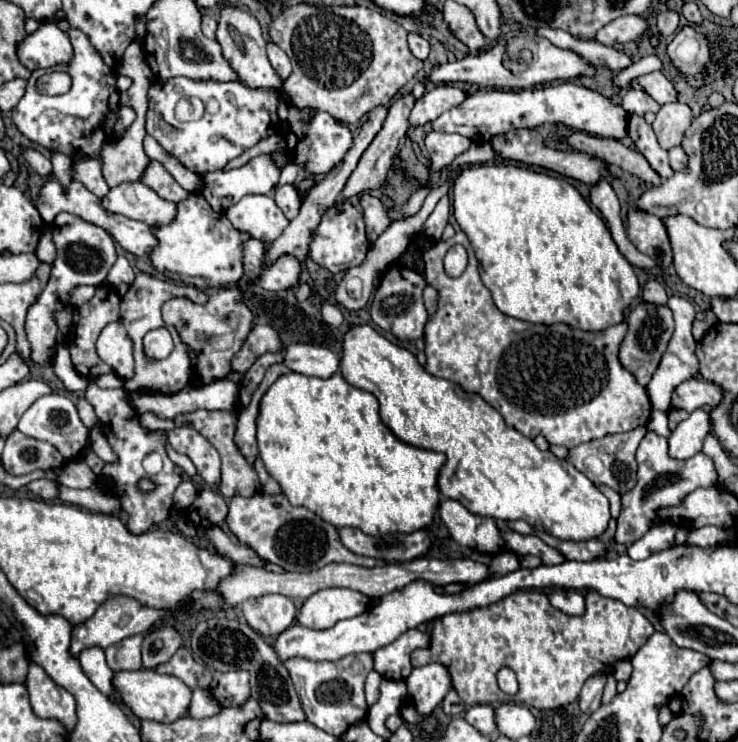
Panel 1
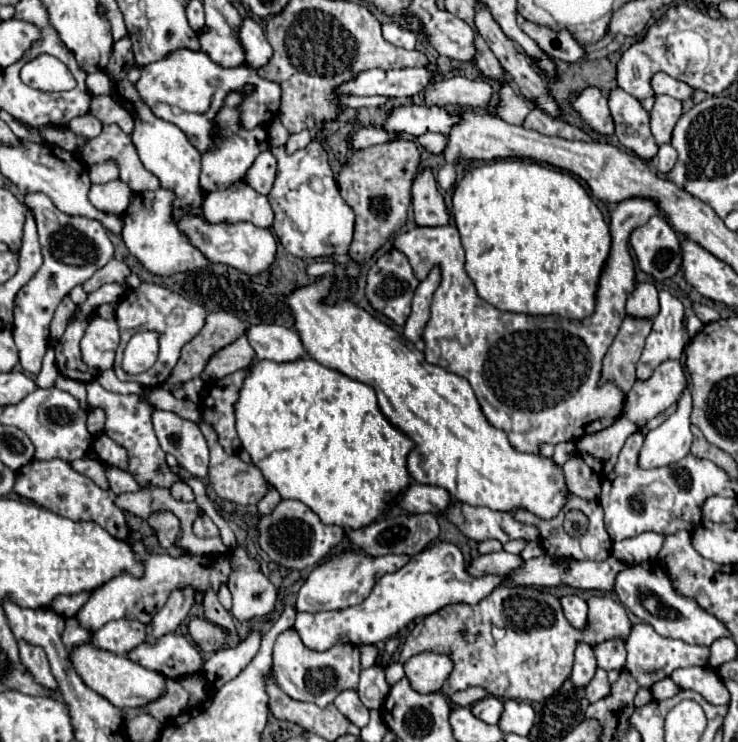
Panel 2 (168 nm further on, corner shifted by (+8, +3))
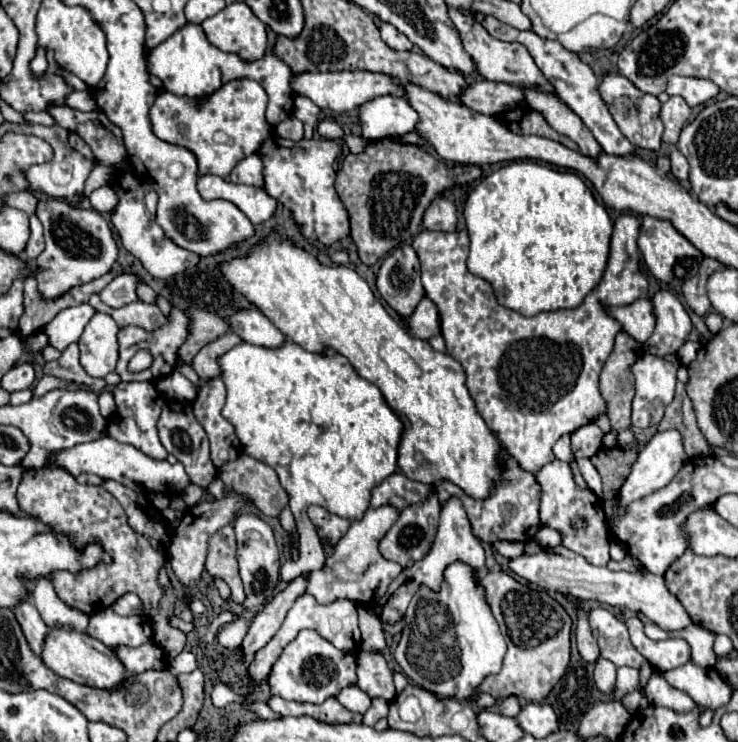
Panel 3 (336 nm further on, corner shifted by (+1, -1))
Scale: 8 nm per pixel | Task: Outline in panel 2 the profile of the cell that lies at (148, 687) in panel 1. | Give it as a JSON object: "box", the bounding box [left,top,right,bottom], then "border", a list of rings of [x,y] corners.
{"box":[69,642,165,710],"border":[[[87,642],[87,646],[75,646],[75,650],[69,652],[69,660],[73,664],[73,670],[79,674],[79,678],[91,690],[95,690],[97,694],[101,694],[113,706],[117,706],[121,710],[145,706],[145,704],[153,702],[155,698],[159,698],[163,694],[163,688],[165,688],[161,674],[155,674],[155,672],[139,666],[137,662],[131,662],[125,656],[111,654],[109,650],[99,650],[91,642]]]}

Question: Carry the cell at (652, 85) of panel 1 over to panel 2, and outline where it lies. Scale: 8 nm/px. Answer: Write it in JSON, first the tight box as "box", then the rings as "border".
{"box":[651,72,695,100],"border":[[[665,72],[655,74],[653,80],[651,80],[651,86],[653,86],[655,94],[667,94],[667,96],[673,96],[677,100],[687,100],[695,92],[689,84],[685,84],[681,80],[675,80],[669,74],[665,74]]]}

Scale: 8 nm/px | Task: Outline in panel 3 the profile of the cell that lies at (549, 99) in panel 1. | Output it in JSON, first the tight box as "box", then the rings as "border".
{"box":[360,96,420,140],"border":[[[382,96],[360,106],[362,136],[368,140],[400,138],[406,132],[414,132],[420,116],[406,98]]]}

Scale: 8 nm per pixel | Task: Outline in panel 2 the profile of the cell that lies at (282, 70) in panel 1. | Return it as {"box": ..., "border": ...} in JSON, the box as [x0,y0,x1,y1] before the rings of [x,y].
{"box":[239,16,273,68],"border":[[[249,16],[243,18],[239,42],[241,42],[243,52],[245,52],[245,64],[249,64],[251,68],[259,68],[259,66],[269,62],[273,48],[269,46],[269,42],[263,34],[263,28],[255,20],[251,20]]]}

